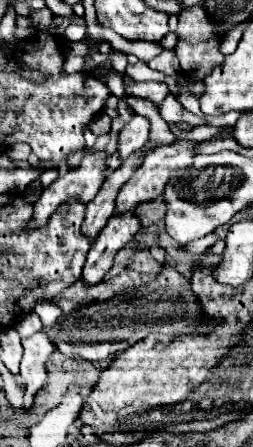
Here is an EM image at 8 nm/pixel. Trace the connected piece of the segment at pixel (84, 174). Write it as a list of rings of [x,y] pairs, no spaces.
[[[84,150],[78,151],[68,157],[67,163],[69,166],[80,165],[80,167],[78,167],[76,171],[68,171],[64,177],[56,179],[50,187],[46,187],[46,189],[42,191],[42,197],[40,197],[38,203],[34,205],[34,215],[32,215],[32,221],[28,223],[28,227],[48,225],[48,221],[50,221],[50,217],[56,213],[56,209],[58,209],[60,205],[68,203],[70,199],[76,199],[76,201],[80,201],[80,203],[86,205],[86,203],[90,203],[90,201],[96,197],[96,193],[98,193],[98,189],[100,189],[100,185],[102,185],[102,171],[104,171],[104,163],[106,163],[106,153],[102,151],[102,153],[92,153],[92,155],[88,153],[88,155],[86,155]]]

